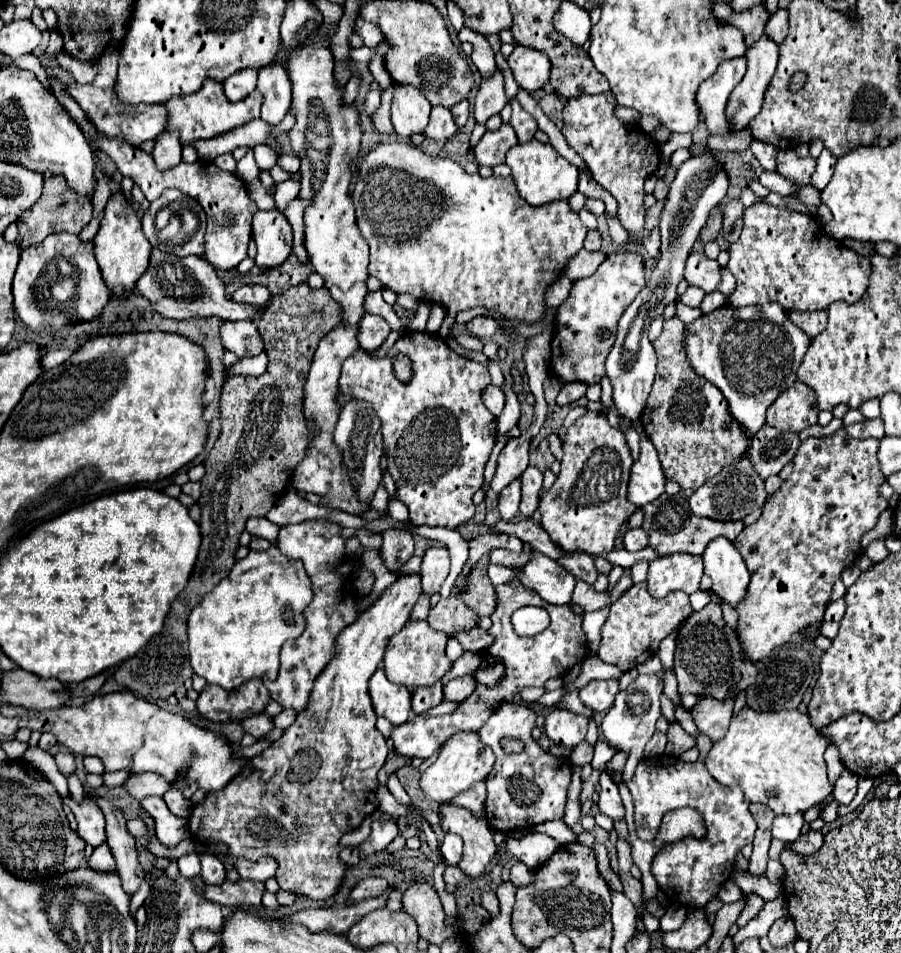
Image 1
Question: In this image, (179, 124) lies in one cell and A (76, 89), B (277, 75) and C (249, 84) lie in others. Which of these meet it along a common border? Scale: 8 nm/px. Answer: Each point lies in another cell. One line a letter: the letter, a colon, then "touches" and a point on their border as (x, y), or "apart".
A: touches (166, 116)
B: touches (261, 101)
C: touches (231, 99)

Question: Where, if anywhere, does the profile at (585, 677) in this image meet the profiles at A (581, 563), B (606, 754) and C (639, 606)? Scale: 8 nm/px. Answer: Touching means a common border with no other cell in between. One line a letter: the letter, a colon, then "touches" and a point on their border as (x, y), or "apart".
A: apart
B: apart
C: touches (610, 663)

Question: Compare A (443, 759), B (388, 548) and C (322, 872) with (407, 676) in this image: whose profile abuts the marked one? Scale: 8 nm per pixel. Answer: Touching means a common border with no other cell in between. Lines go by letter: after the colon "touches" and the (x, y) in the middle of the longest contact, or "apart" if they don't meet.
A: apart
B: apart
C: touches (388, 640)

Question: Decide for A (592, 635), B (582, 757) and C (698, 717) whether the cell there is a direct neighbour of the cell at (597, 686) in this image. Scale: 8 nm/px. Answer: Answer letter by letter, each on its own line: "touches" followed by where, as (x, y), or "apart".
A: apart
B: apart
C: apart

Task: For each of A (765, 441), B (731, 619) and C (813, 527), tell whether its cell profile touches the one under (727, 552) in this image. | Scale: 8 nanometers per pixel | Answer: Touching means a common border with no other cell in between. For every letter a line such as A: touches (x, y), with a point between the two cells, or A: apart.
A: apart
B: touches (721, 598)
C: touches (746, 567)

